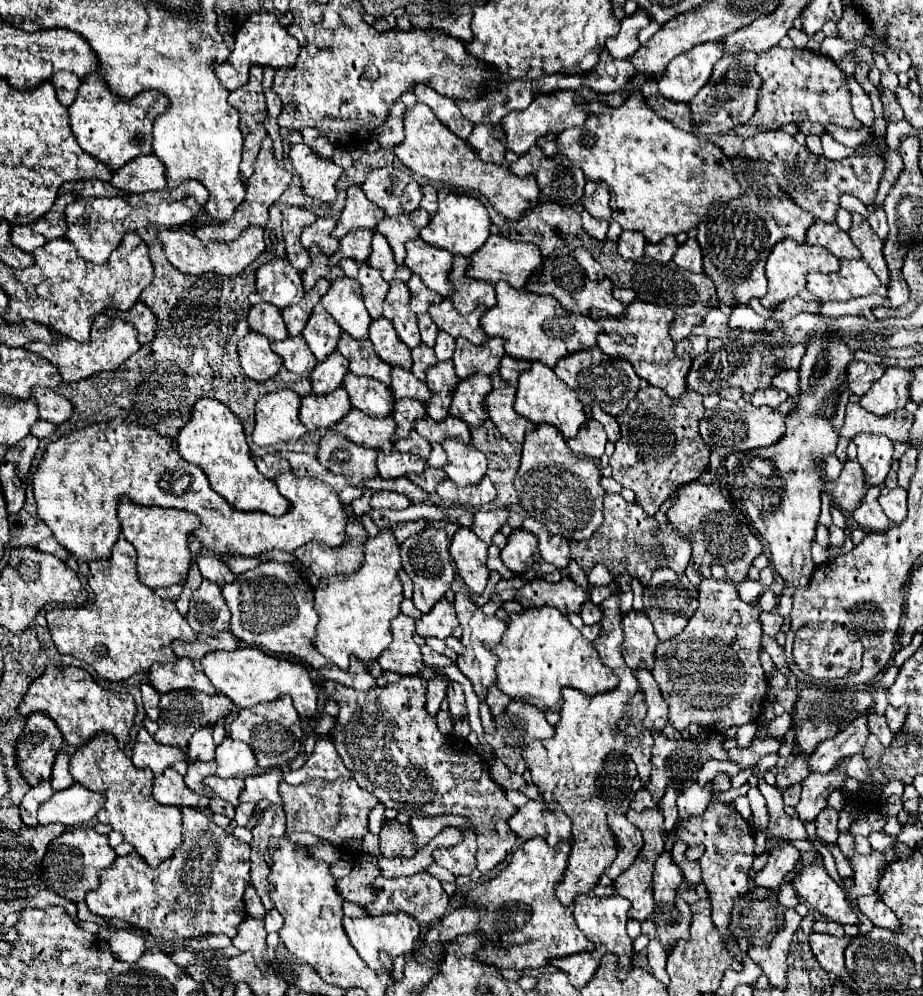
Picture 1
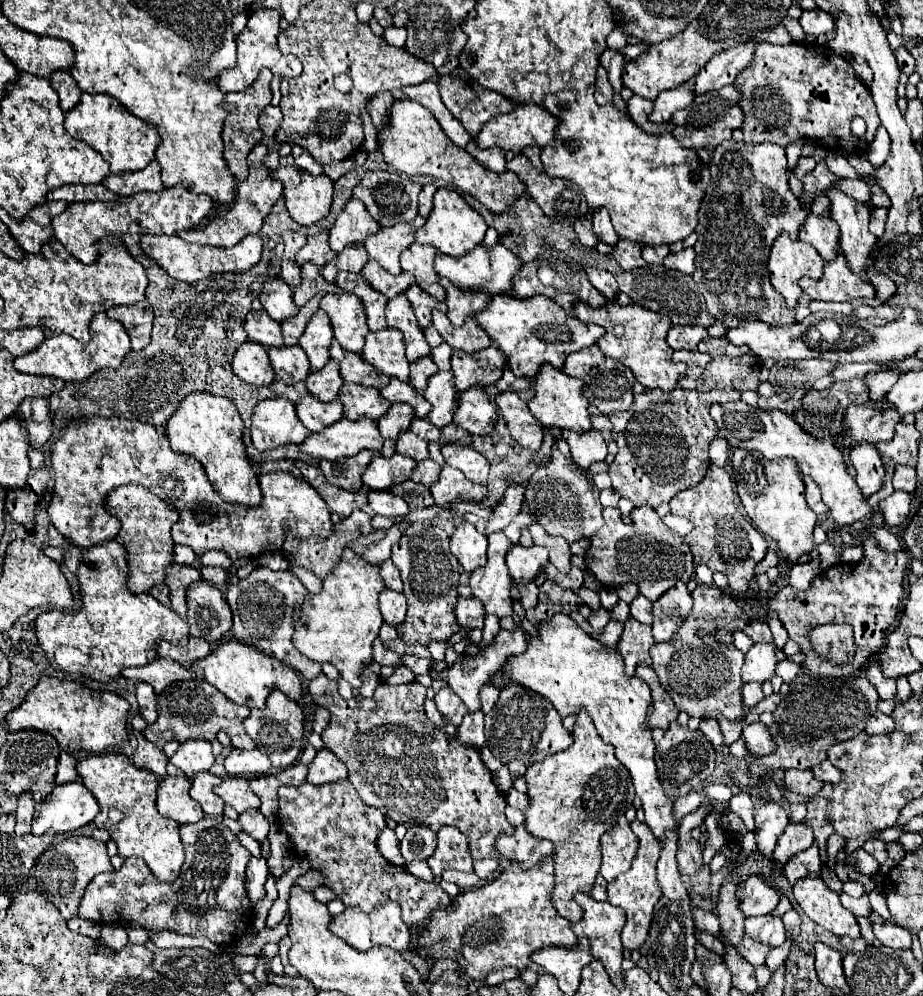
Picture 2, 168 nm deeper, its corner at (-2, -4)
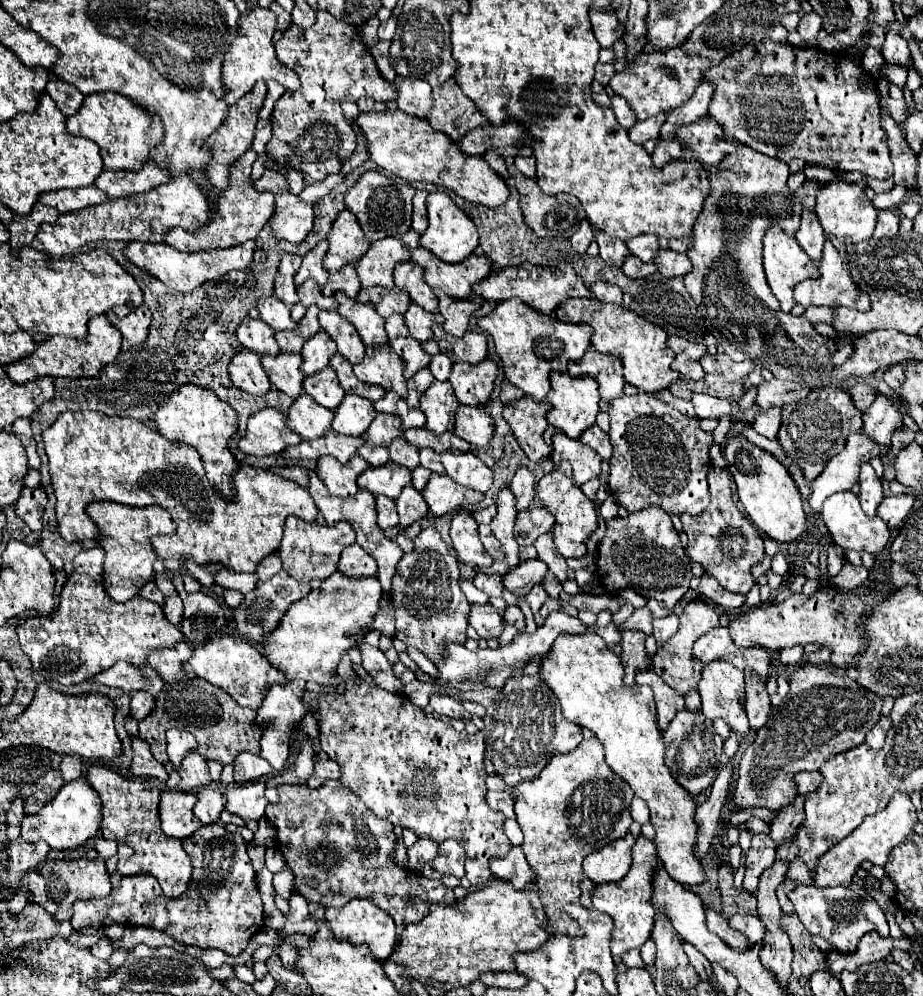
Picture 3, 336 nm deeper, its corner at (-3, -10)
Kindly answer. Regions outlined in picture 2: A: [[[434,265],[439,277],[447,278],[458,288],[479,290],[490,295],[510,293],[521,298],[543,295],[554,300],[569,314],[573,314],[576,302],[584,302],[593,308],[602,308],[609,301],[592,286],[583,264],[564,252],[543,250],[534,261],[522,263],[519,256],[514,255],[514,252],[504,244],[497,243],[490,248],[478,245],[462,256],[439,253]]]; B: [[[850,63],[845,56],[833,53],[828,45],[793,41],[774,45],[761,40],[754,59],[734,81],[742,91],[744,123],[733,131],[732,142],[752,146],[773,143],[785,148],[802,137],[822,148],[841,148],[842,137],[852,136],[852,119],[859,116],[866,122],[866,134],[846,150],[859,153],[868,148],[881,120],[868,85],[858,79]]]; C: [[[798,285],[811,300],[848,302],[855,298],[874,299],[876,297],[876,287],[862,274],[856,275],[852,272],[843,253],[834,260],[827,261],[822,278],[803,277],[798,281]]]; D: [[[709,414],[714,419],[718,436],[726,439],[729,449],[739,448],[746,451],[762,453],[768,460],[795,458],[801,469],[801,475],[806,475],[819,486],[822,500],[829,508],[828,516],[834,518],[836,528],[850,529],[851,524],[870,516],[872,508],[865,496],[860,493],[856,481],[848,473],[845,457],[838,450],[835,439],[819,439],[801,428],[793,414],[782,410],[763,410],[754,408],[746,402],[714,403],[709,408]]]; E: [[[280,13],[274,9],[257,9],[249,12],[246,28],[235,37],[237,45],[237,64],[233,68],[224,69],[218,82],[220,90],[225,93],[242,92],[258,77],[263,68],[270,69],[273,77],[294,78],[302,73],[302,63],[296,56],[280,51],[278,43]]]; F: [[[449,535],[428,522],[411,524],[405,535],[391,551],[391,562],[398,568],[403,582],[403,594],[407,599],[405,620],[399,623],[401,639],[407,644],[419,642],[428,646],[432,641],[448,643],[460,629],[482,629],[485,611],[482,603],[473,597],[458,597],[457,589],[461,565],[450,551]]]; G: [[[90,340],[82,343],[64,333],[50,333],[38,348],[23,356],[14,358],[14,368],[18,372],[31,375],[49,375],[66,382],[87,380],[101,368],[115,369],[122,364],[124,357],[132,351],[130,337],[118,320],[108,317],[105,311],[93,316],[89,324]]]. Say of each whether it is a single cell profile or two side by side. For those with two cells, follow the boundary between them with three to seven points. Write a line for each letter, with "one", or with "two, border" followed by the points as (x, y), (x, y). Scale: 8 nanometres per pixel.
A: two, border (523, 263), (513, 276), (510, 292)
B: one
C: one
D: one
E: one
F: two, border (458, 597), (455, 603), (454, 614), (455, 621), (460, 628)
G: one

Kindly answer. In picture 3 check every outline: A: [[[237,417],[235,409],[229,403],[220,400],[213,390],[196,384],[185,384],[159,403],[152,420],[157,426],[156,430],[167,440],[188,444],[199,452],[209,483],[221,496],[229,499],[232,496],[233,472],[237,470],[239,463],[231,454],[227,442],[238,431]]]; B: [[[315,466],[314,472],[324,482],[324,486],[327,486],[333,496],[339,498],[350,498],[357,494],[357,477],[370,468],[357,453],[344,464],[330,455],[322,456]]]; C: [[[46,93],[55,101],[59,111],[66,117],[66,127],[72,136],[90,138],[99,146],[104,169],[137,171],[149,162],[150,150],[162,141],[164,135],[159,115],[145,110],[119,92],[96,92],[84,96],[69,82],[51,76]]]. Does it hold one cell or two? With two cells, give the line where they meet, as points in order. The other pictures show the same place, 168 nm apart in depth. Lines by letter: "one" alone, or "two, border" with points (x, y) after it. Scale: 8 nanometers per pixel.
A: one
B: one
C: two, border (84, 96), (77, 111), (66, 117)

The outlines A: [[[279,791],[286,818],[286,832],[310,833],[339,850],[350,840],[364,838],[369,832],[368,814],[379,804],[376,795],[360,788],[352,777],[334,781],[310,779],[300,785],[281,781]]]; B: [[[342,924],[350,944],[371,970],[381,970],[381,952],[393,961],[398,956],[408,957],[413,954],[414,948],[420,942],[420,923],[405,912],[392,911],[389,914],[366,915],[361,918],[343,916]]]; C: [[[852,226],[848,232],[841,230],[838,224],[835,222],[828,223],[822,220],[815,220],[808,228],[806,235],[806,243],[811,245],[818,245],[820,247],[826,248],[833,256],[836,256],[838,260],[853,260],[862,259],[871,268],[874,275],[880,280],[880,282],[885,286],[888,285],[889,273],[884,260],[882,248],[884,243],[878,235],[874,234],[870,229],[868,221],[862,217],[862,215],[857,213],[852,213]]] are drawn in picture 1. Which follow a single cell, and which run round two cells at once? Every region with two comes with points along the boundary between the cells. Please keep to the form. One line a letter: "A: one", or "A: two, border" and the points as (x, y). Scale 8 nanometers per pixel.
A: one
B: one
C: two, border (847, 232), (851, 241), (860, 252), (861, 258)

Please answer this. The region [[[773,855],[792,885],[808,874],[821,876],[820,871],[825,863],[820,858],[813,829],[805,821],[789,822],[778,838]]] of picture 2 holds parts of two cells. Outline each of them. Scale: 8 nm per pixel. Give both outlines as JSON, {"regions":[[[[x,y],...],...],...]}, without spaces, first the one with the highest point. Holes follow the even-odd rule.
{"regions":[[[[805,821],[789,822],[782,835],[779,836],[773,853],[779,868],[784,867],[799,852],[811,848],[811,844],[814,842],[813,829],[811,829],[810,823]]],[[[816,841],[811,844],[811,848],[807,848],[803,852],[795,855],[790,859],[784,867],[782,867],[785,877],[792,885],[797,882],[797,879],[802,879],[808,874],[818,874],[822,870],[822,865],[825,862],[820,858],[819,847]]]]}

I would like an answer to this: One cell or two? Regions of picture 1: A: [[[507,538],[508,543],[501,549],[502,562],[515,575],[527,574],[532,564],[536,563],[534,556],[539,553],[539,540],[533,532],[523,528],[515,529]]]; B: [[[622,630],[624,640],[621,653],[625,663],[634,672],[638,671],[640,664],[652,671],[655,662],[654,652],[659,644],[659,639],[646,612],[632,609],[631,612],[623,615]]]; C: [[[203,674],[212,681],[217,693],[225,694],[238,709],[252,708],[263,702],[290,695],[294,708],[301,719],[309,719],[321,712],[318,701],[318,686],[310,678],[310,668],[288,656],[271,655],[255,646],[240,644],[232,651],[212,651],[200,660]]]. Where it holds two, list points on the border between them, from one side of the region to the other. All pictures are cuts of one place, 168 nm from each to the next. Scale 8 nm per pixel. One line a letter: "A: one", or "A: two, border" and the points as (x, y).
A: one
B: one
C: one

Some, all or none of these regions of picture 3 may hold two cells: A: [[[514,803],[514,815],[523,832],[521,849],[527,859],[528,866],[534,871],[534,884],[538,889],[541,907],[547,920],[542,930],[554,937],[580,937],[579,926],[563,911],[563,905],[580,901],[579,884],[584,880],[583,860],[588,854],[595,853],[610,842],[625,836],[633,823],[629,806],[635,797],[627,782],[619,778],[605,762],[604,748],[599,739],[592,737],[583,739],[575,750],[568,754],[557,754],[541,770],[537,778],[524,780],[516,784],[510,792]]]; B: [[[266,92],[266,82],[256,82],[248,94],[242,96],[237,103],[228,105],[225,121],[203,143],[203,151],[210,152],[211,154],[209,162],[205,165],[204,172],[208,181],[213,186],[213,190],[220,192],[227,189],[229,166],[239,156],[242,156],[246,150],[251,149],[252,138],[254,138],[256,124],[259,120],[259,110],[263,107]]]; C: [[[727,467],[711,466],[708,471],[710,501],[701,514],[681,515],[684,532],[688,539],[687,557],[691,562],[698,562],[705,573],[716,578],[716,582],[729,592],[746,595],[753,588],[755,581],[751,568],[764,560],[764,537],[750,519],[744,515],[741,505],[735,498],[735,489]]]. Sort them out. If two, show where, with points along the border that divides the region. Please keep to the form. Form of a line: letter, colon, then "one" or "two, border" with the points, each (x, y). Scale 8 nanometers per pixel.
A: one
B: one
C: one

